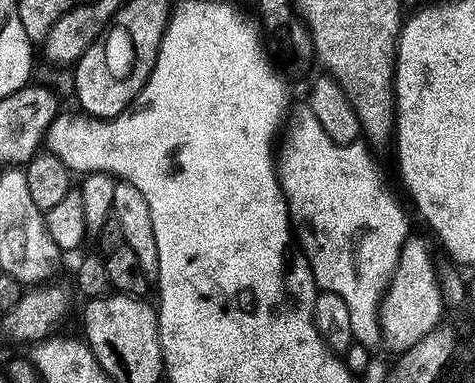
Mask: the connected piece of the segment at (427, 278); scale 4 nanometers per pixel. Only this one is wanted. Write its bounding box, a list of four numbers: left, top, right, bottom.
[383,236,447,352]

